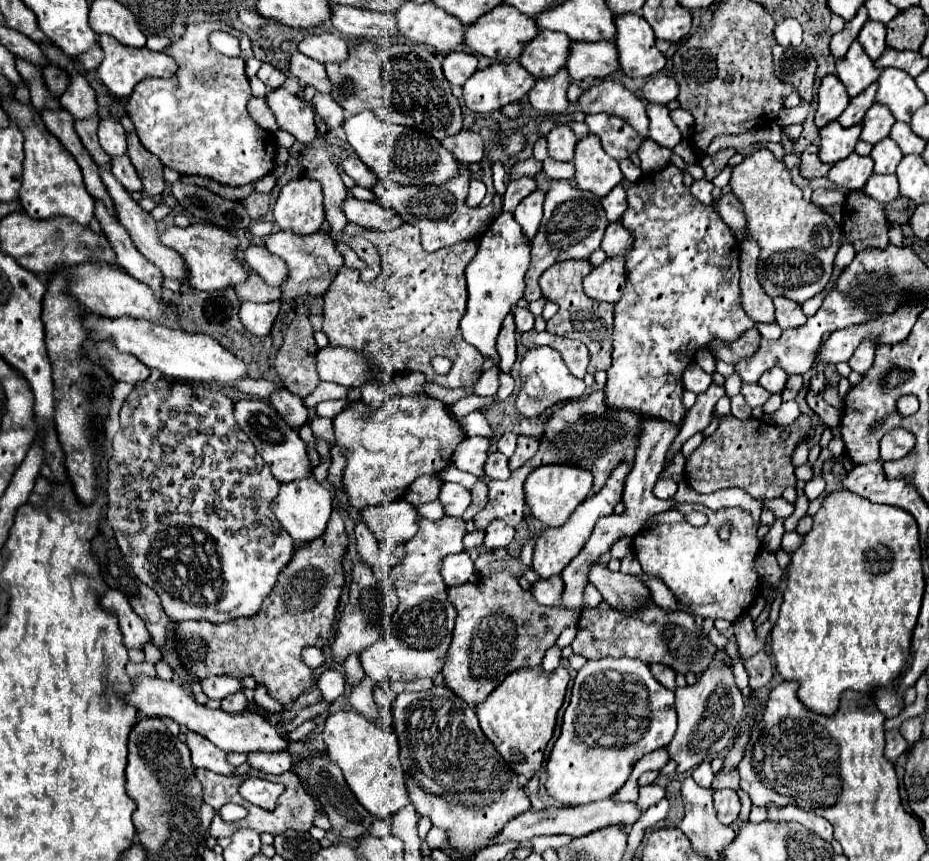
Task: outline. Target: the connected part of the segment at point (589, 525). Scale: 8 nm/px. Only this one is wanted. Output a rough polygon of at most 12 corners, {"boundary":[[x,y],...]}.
{"boundary":[[618,465],[562,527],[534,545],[534,571],[560,575],[596,521],[620,503],[632,465]]}

